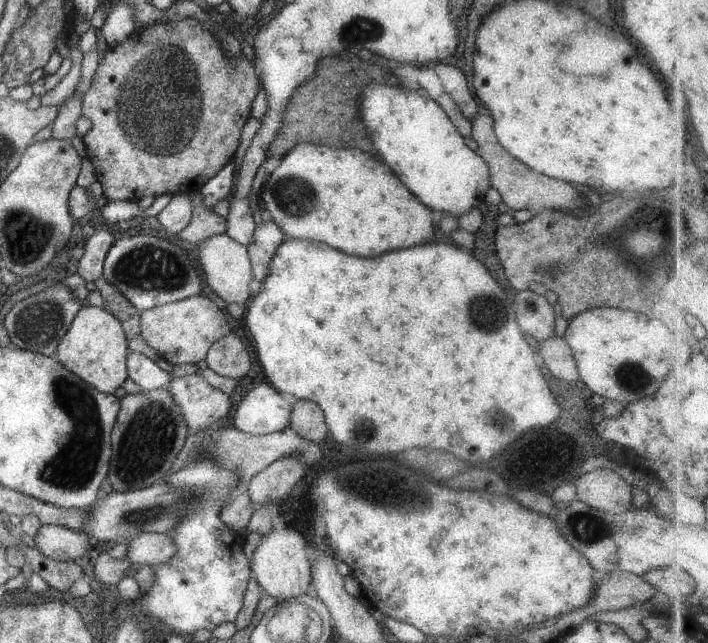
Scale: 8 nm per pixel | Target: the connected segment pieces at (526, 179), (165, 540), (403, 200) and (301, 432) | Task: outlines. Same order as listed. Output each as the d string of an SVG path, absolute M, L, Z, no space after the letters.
M477 112L473 116L473 120L470 120L470 124L472 139L477 144L476 153L481 156L483 162L487 162L487 168L489 168L489 184L497 190L501 200L509 209L514 211L531 210L534 213L547 209L573 212L575 206L581 204L577 191L570 183L539 174L513 158L499 144L495 132L493 132L493 118L489 114Z
M140 533L125 542L131 564L151 566L166 562L174 554L174 545L165 533Z
M298 143L281 159L268 176L259 201L264 215L286 238L323 242L351 256L371 258L381 252L419 246L431 240L435 226L433 211L416 198L376 156L355 148L331 148L325 145Z
M305 400L290 401L287 428L311 443L320 443L329 437L322 411L317 404Z

